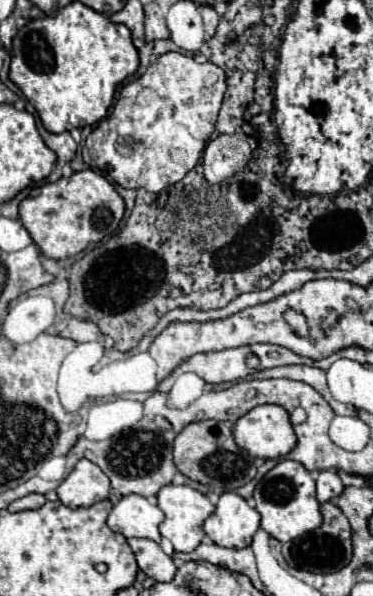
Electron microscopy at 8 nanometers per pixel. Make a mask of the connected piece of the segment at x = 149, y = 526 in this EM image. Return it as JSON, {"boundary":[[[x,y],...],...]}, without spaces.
{"boundary":[[[125,495],[111,509],[107,525],[125,537],[147,537],[159,541],[159,523],[163,521],[163,511],[149,503],[141,495]]]}

